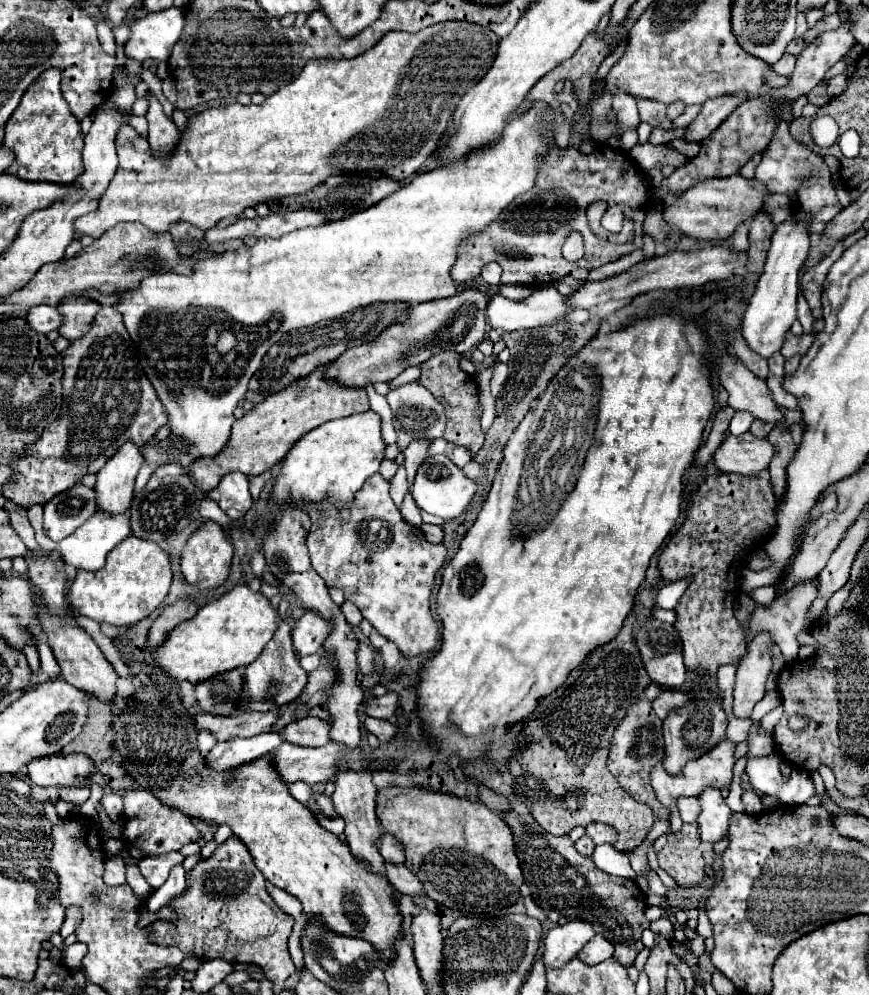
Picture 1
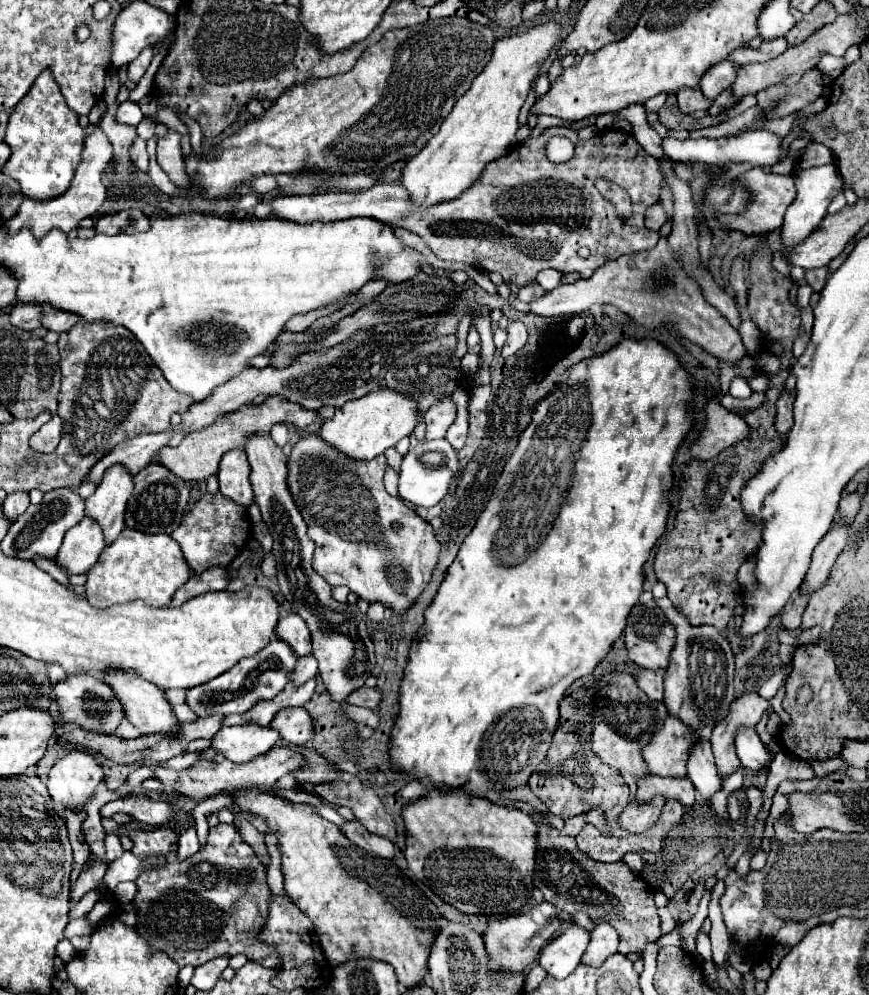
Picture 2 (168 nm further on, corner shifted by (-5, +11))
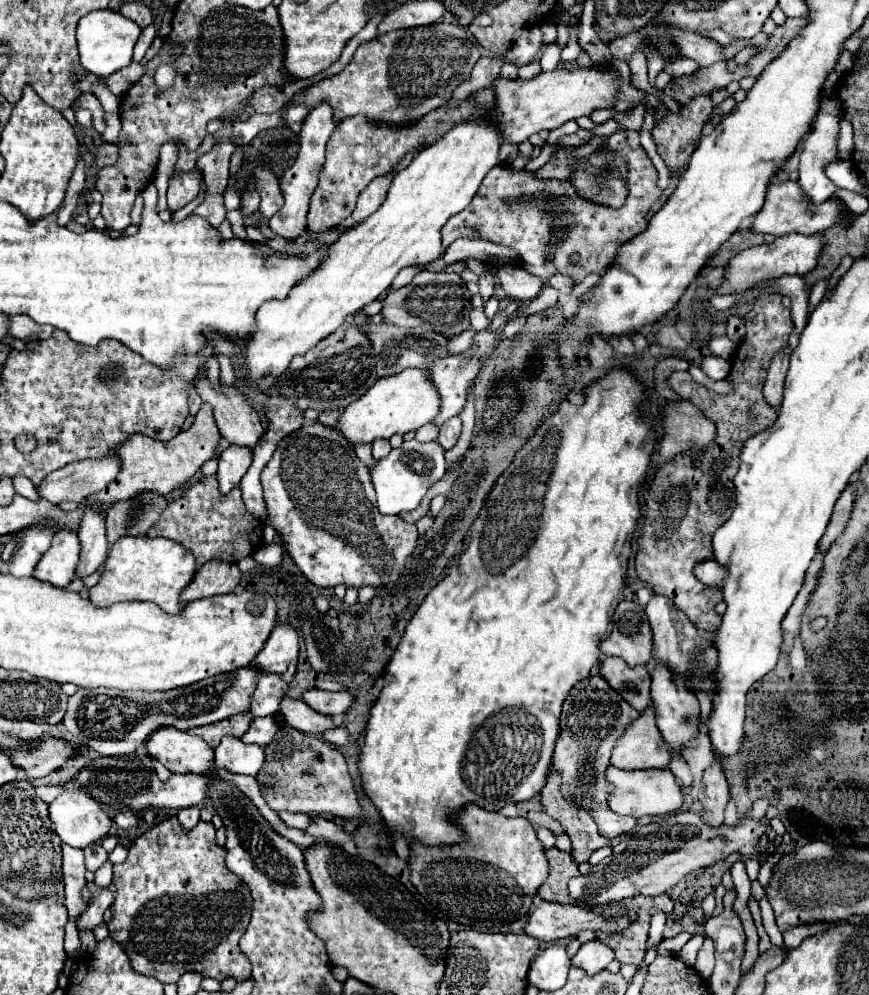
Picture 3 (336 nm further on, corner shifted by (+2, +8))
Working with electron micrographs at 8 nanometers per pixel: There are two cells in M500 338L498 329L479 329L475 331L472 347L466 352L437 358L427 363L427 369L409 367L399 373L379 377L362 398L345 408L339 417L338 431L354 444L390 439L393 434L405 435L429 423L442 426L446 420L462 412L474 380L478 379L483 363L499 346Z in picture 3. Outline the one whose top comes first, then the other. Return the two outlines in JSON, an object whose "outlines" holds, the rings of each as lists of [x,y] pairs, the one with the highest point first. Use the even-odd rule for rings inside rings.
{"outlines":[[[[498,329],[476,330],[473,345],[469,350],[459,354],[437,358],[433,362],[427,363],[428,373],[433,378],[436,389],[438,389],[440,394],[441,409],[438,416],[433,420],[433,423],[438,427],[442,426],[449,418],[460,415],[460,412],[462,412],[462,409],[466,405],[468,395],[471,393],[472,386],[475,382],[474,380],[478,379],[483,368],[483,363],[489,359],[489,356],[499,346],[498,340],[500,338],[502,336],[498,334]]],[[[409,367],[399,373],[379,377],[362,398],[345,408],[337,429],[350,443],[371,443],[377,439],[390,439],[393,434],[418,431],[420,427],[433,423],[440,409],[440,394],[428,370]]]]}

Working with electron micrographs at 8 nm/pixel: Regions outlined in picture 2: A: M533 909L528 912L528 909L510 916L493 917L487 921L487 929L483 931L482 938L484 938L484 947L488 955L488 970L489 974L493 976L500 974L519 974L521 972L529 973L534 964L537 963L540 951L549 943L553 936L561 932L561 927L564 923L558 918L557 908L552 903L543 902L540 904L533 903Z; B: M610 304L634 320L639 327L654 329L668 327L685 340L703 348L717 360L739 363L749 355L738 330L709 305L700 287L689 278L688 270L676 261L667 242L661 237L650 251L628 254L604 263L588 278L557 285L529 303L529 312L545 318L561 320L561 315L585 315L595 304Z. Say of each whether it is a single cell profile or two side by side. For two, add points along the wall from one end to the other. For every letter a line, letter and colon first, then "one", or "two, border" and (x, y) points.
A: one
B: one

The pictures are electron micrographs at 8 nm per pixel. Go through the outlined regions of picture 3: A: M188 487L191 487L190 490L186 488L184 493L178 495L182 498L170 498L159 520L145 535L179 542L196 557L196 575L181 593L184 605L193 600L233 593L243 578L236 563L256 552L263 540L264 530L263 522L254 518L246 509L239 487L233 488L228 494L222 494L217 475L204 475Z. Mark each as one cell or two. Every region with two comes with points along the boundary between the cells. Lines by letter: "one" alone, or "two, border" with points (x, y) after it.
A: two, border (235, 563), (214, 558), (209, 559), (197, 568)

